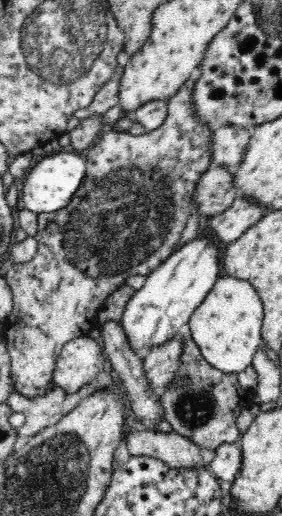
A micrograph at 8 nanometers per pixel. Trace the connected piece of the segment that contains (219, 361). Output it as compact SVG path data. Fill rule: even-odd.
M222 274L208 292L202 304L196 307L187 324L188 332L200 353L212 367L226 373L242 372L252 364L253 356L260 349L262 342L262 320L264 320L264 305L258 291L247 280Z

